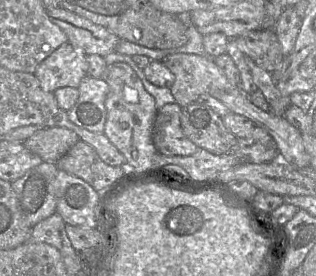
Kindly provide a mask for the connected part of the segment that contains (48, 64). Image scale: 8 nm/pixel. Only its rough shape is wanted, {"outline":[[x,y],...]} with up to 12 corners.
{"outline":[[64,43],[34,75],[45,92],[78,88],[87,55]]}

